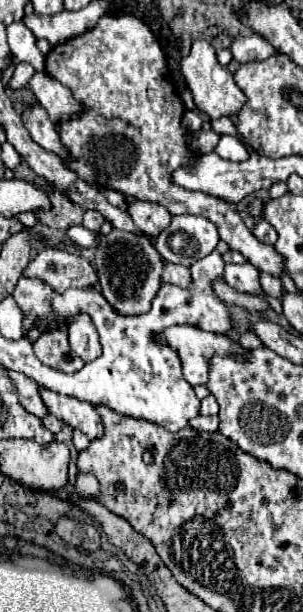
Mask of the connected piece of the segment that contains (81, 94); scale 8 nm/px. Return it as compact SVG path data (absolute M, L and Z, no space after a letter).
M104 16L96 28L54 46L46 56L46 72L60 80L66 88L72 90L72 94L82 102L84 112L80 118L74 118L70 122L60 124L60 140L62 144L76 156L76 164L66 164L72 168L82 180L94 186L108 186L114 190L120 190L124 196L136 196L140 200L156 202L168 208L170 214L194 214L208 218L212 224L216 224L220 238L230 246L230 250L236 250L244 254L250 264L254 264L260 272L268 272L276 278L280 278L284 268L282 254L272 246L260 242L244 224L240 214L222 198L208 196L204 192L188 192L184 188L176 188L172 184L172 168L176 164L184 164L188 156L192 156L190 150L190 136L188 130L182 128L180 120L184 114L184 104L174 90L174 84L170 80L164 52L160 44L156 42L150 28L136 16Z

